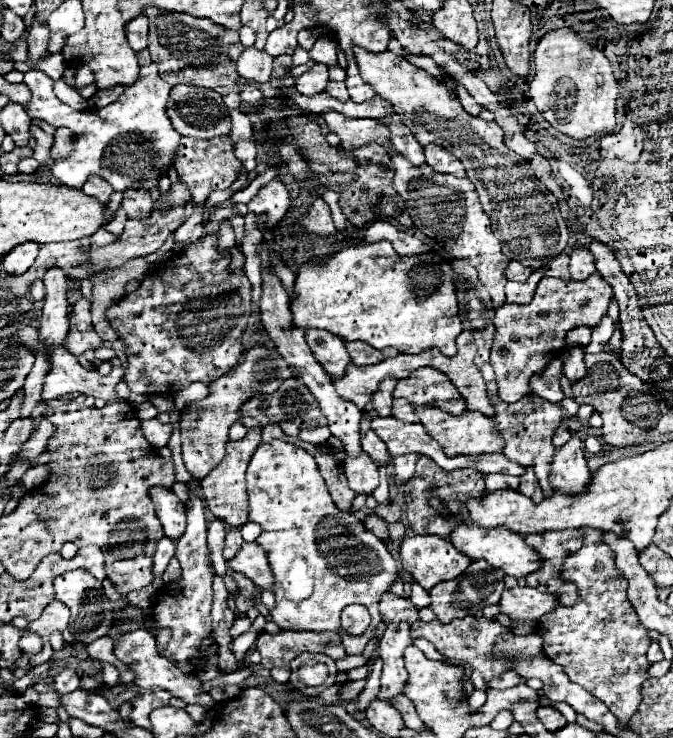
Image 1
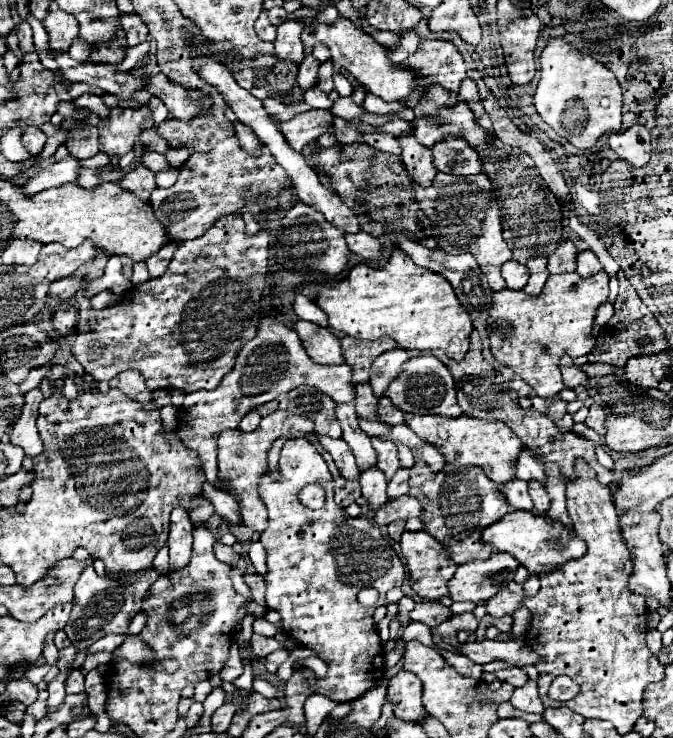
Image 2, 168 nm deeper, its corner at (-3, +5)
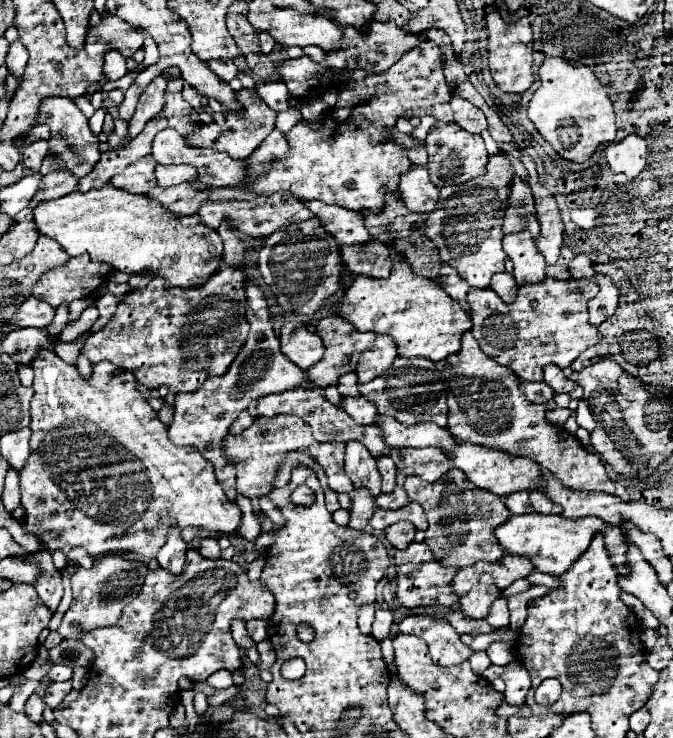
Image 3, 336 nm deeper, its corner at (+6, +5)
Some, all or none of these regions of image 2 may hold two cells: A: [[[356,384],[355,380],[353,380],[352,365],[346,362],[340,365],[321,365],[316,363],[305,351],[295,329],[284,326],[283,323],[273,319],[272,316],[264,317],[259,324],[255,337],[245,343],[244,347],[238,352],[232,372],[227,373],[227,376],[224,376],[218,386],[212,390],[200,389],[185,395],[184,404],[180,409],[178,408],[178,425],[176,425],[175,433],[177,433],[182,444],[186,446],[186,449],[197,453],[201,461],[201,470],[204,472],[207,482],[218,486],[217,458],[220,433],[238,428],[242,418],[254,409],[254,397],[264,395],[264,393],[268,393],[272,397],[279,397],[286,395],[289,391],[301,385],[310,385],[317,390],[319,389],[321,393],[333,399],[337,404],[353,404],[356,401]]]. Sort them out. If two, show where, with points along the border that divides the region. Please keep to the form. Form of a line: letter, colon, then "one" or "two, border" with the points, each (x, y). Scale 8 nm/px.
A: one

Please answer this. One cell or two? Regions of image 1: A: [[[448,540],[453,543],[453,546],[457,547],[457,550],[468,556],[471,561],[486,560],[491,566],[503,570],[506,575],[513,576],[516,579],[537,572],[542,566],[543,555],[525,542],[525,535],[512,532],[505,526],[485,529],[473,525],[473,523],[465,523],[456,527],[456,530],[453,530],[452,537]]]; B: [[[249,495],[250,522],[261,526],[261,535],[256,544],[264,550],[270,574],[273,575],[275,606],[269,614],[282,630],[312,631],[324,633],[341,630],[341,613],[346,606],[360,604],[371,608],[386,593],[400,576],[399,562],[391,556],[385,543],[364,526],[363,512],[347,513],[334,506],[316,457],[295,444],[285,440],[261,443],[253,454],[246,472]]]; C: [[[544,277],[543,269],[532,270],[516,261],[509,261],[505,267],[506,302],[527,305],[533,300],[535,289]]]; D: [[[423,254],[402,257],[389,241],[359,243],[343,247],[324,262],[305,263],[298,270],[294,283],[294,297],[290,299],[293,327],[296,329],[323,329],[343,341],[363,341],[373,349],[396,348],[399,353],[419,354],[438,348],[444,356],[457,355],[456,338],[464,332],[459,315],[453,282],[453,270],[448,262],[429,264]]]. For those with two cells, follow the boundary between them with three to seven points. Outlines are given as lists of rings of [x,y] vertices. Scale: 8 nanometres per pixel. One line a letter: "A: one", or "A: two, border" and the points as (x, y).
A: one
B: one
C: two, border (533, 270), (524, 281), (507, 281)
D: one

